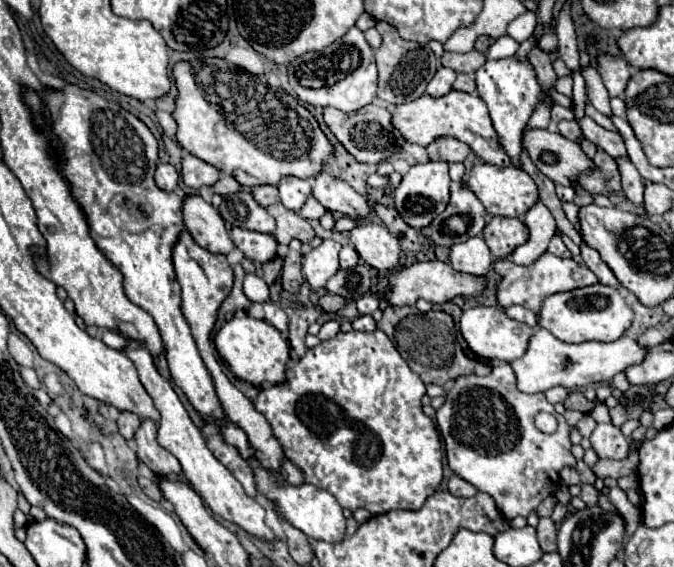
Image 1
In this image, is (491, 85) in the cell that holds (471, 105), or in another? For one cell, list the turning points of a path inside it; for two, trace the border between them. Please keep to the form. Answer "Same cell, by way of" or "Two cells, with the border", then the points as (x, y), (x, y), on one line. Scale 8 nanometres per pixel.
Two cells, with the border (478, 94), (487, 104), (499, 143), (502, 145), (505, 153), (512, 159), (512, 164)

